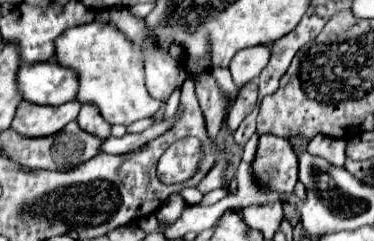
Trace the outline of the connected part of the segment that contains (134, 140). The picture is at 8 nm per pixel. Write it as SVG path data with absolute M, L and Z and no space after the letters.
M173 116L171 120L165 120L165 122L155 122L153 126L149 126L147 130L143 130L139 134L125 134L123 138L111 136L109 140L105 140L101 144L99 152L103 152L103 154L129 154L129 152L145 146L149 140L157 138L161 132L165 132L165 128L169 128L169 124L173 124L173 120L177 120L177 116Z

